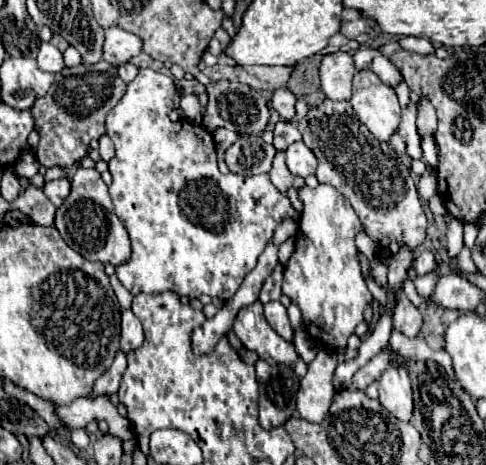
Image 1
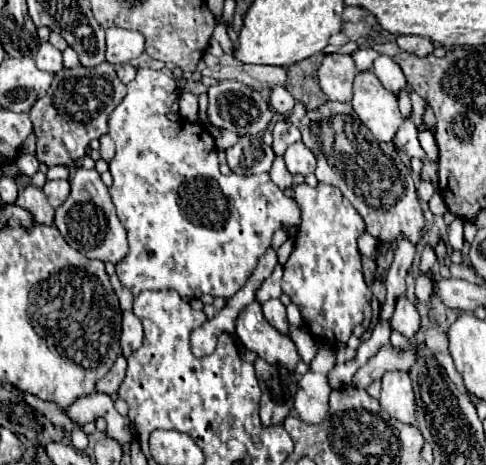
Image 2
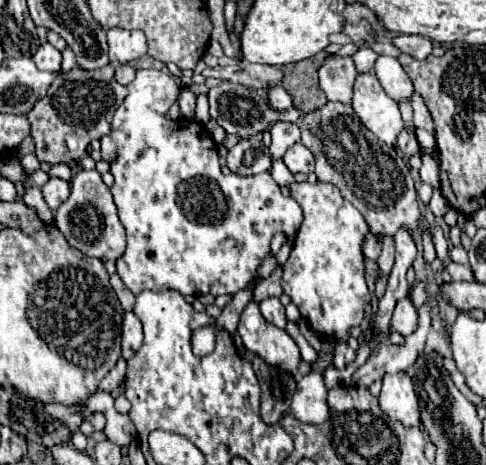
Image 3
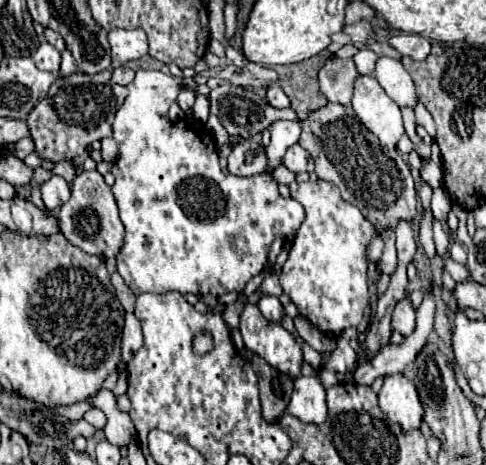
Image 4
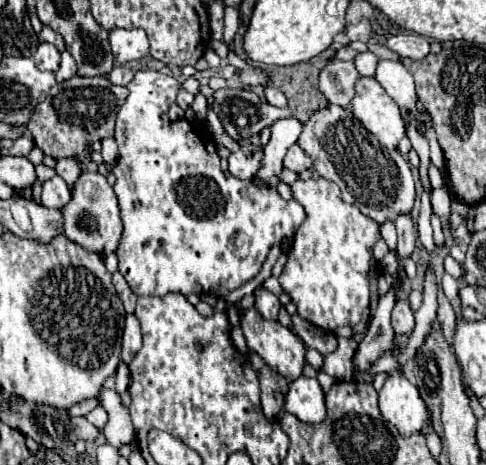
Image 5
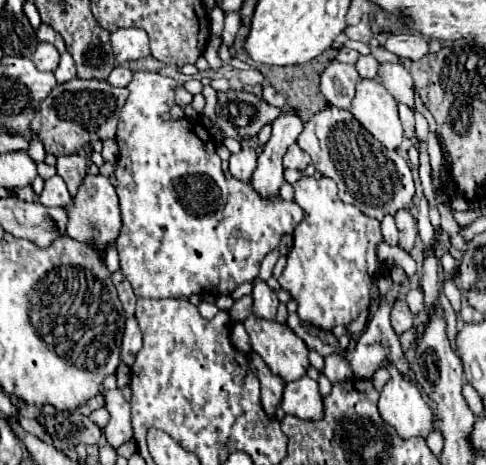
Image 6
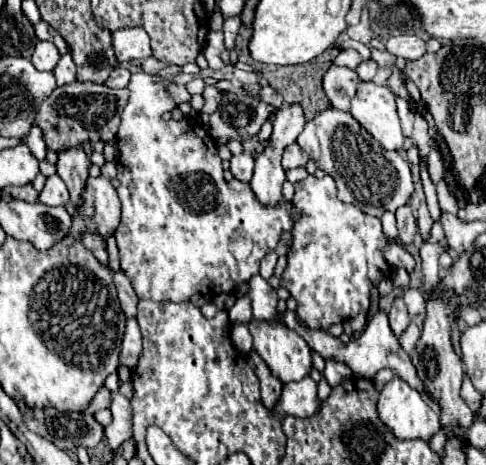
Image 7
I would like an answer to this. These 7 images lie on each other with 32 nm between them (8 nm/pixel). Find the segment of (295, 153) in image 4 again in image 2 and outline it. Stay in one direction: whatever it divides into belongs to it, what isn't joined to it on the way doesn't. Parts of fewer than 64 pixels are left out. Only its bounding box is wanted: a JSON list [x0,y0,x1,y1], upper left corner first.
[284,142,316,176]

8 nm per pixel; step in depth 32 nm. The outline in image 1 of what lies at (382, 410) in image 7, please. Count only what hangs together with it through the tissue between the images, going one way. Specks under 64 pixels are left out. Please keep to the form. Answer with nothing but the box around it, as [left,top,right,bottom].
[380,368,414,422]

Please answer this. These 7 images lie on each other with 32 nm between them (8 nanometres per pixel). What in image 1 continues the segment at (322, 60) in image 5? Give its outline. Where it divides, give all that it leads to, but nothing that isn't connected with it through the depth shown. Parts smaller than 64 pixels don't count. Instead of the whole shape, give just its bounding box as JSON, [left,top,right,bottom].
[288,54,326,108]

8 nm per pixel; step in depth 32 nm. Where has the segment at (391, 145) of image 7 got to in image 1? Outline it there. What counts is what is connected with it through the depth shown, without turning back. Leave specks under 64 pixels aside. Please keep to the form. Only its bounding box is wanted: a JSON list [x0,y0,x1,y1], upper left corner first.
[352,70,400,142]

